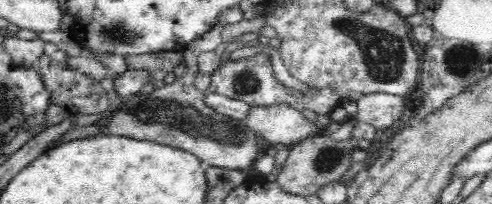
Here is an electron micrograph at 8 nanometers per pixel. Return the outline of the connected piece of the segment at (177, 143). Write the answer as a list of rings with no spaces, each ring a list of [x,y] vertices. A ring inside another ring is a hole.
[[[222,24],[214,26],[212,31],[200,36],[192,42],[187,42],[182,51],[185,53],[186,71],[176,77],[172,84],[165,84],[162,88],[152,92],[138,90],[128,96],[120,97],[120,108],[109,108],[102,114],[102,119],[95,125],[100,126],[100,134],[106,136],[130,136],[130,138],[146,138],[162,145],[187,150],[200,158],[203,169],[210,166],[214,168],[230,168],[230,170],[256,169],[256,164],[262,156],[258,146],[258,136],[251,132],[245,121],[233,119],[228,115],[217,112],[215,108],[207,105],[207,92],[200,91],[194,85],[194,78],[200,72],[198,57],[204,51],[214,51],[221,43],[220,30]]]

